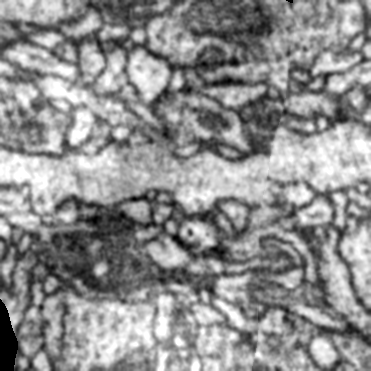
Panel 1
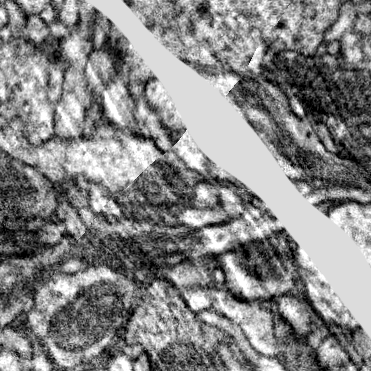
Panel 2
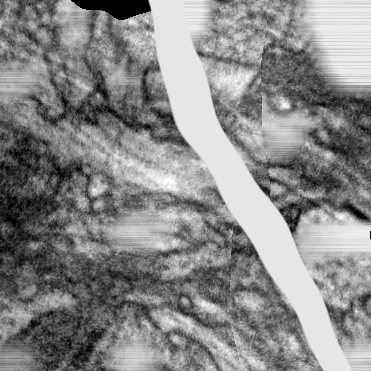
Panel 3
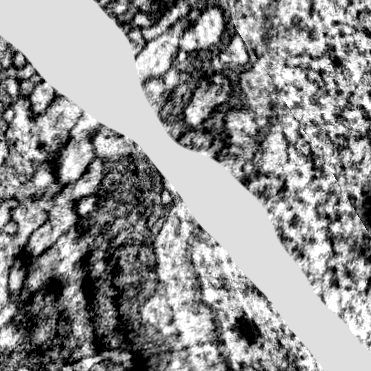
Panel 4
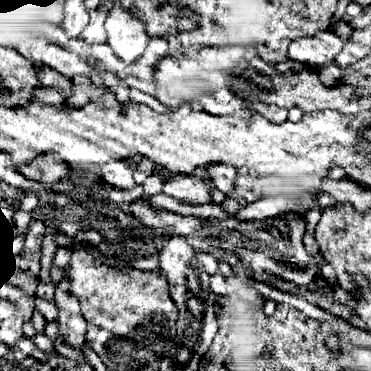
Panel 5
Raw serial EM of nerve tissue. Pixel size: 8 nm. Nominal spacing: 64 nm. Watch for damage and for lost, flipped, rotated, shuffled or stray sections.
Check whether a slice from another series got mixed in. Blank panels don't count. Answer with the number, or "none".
4

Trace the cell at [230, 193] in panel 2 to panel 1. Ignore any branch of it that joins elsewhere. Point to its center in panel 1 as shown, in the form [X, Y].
[238, 214]

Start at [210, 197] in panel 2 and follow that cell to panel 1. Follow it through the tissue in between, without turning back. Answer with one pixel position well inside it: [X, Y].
[198, 235]

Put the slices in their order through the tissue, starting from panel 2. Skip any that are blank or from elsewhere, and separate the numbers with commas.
2, 3, 5, 1

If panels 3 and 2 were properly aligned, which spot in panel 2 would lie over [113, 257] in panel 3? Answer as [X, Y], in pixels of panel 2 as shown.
[144, 236]

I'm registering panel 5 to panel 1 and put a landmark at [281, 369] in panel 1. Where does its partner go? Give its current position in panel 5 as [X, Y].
[293, 365]

